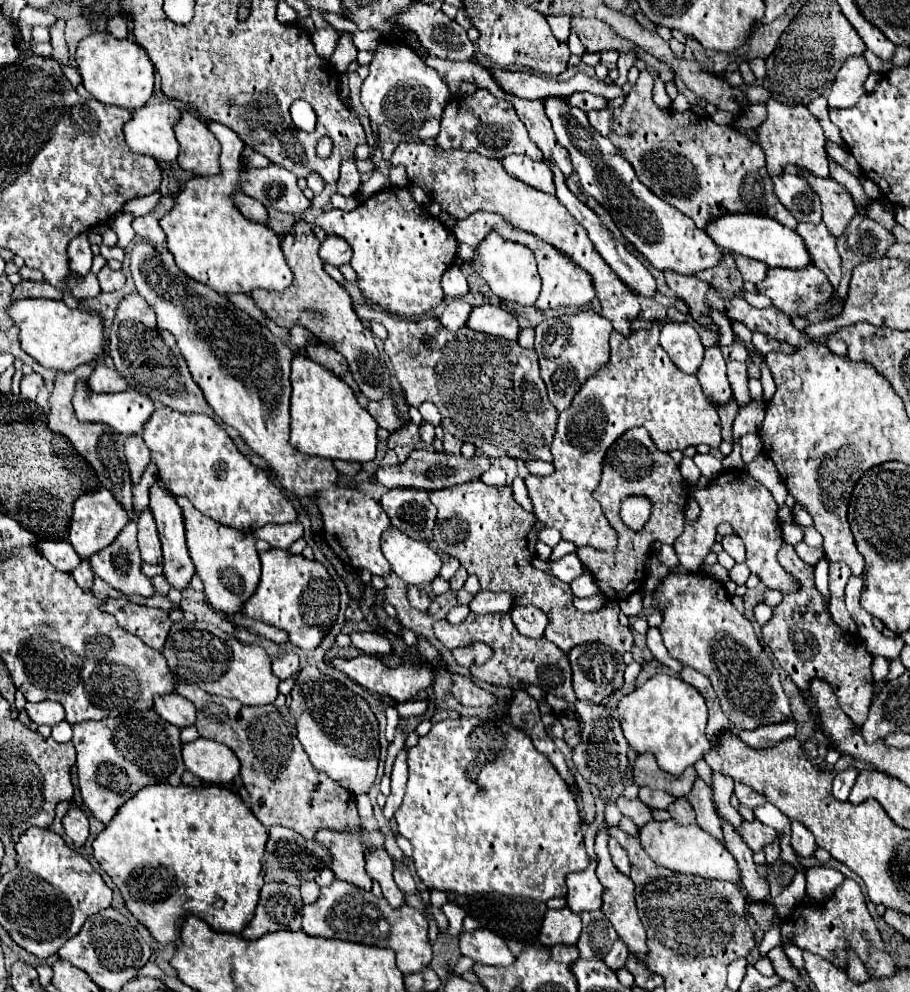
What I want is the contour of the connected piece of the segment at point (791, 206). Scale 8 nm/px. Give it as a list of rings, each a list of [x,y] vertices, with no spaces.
[[[786,174],[780,178],[772,178],[774,194],[788,208],[798,222],[822,222],[822,202],[814,192],[810,182],[804,176]]]

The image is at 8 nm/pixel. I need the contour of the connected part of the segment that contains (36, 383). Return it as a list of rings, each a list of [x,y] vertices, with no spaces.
[[[30,374],[30,376],[24,376],[22,378],[22,396],[28,398],[28,400],[34,400],[38,396],[38,390],[44,386],[44,380],[42,376],[38,374]]]

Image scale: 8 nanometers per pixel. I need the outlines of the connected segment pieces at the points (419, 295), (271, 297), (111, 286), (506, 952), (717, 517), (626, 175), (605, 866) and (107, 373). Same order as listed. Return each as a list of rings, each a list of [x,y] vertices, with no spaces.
[[[388,186],[364,200],[354,212],[334,208],[318,216],[316,224],[328,234],[342,236],[352,246],[350,266],[358,274],[362,294],[372,304],[410,318],[430,312],[442,302],[440,276],[454,264],[456,238],[406,188]]]
[[[296,222],[282,240],[282,252],[294,272],[292,286],[288,286],[282,292],[254,290],[252,298],[256,306],[276,324],[284,328],[292,328],[298,324],[310,330],[314,336],[318,336],[324,344],[336,348],[348,360],[350,372],[362,394],[370,400],[380,400],[384,398],[384,394],[390,392],[390,372],[386,368],[386,362],[382,354],[376,350],[372,330],[366,328],[362,320],[356,316],[348,292],[324,270],[324,262],[318,256],[318,248],[320,240],[312,232],[312,226],[308,222]]]
[[[104,266],[100,272],[98,272],[98,280],[100,280],[100,286],[102,286],[102,292],[114,292],[114,290],[122,290],[124,284],[126,284],[126,274],[122,270],[114,272],[110,270],[108,266]]]
[[[486,928],[460,934],[460,952],[480,964],[510,966],[516,962],[516,956],[508,948],[508,944]]]
[[[726,470],[720,476],[716,476],[706,490],[698,490],[696,500],[700,504],[698,520],[694,524],[686,524],[682,536],[678,536],[674,542],[678,560],[686,570],[700,570],[704,556],[716,542],[716,528],[722,522],[728,522],[746,544],[750,572],[758,574],[766,588],[780,590],[786,594],[800,590],[796,578],[790,572],[786,572],[777,560],[776,555],[783,543],[782,534],[778,534],[780,532],[778,506],[772,494],[764,486],[760,486],[760,482],[756,482],[744,470]]]
[[[548,96],[544,98],[544,110],[550,118],[558,142],[572,156],[572,166],[580,176],[580,184],[586,194],[596,198],[614,218],[616,226],[622,230],[624,238],[634,244],[634,248],[656,268],[656,270],[672,270],[676,274],[696,274],[700,270],[708,270],[720,264],[724,252],[714,244],[714,240],[698,230],[696,224],[672,210],[668,202],[656,198],[632,170],[630,162],[608,142],[602,138],[588,122],[588,116],[580,108],[572,108],[564,98]]]
[[[618,818],[616,820],[606,820],[604,826],[598,830],[598,836],[596,836],[596,844],[594,844],[594,850],[596,850],[596,856],[598,856],[598,866],[596,866],[596,876],[600,878],[602,886],[604,886],[604,904],[602,904],[602,912],[608,916],[608,920],[612,922],[614,930],[618,932],[620,940],[628,946],[630,952],[646,952],[646,930],[640,922],[640,916],[638,916],[638,910],[636,910],[636,886],[634,882],[630,880],[630,876],[626,874],[620,874],[620,870],[614,866],[612,862],[612,856],[608,852],[608,838],[610,838],[610,828],[612,826],[618,826]]]
[[[98,364],[90,376],[90,386],[98,394],[114,394],[114,392],[124,392],[128,390],[126,380],[114,370],[104,364]]]

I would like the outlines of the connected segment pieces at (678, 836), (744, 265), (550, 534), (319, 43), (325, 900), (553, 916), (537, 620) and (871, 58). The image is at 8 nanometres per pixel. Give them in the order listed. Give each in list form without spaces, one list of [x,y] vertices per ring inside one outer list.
[[[674,820],[666,822],[648,822],[640,830],[640,842],[648,856],[658,864],[674,872],[684,872],[684,874],[696,874],[704,876],[706,880],[722,880],[722,882],[732,882],[736,888],[740,888],[746,894],[746,888],[742,884],[740,868],[732,852],[714,836],[704,832],[700,826],[680,826]]]
[[[734,256],[736,258],[736,268],[738,272],[742,274],[742,278],[746,282],[752,282],[752,284],[760,284],[766,276],[766,270],[764,268],[764,262],[752,262],[750,258],[744,258],[744,256]]]
[[[544,528],[544,532],[540,532],[540,540],[544,544],[548,544],[550,548],[554,548],[562,538],[560,538],[560,532],[554,530],[554,528]]]
[[[324,28],[324,30],[316,30],[312,34],[312,40],[314,40],[314,46],[316,46],[316,52],[320,58],[324,60],[330,60],[334,48],[336,48],[336,40],[338,40],[338,30],[334,28]]]
[[[334,880],[322,888],[316,902],[302,908],[302,930],[308,936],[352,940],[370,946],[392,948],[396,952],[396,964],[404,974],[422,970],[432,960],[432,946],[428,944],[428,920],[412,906],[404,910],[392,910],[384,898],[374,898],[372,892],[364,892],[348,882]]]
[[[568,906],[560,910],[548,910],[540,928],[540,944],[554,946],[554,944],[566,944],[574,946],[580,938],[582,922],[576,912],[572,912]]]
[[[514,606],[510,614],[518,632],[528,638],[540,638],[548,626],[548,618],[536,606]]]
[[[868,49],[864,53],[864,57],[869,63],[870,70],[873,71],[873,73],[879,74],[881,76],[884,74],[886,75],[894,67],[893,63],[891,64],[891,62],[881,60]]]

